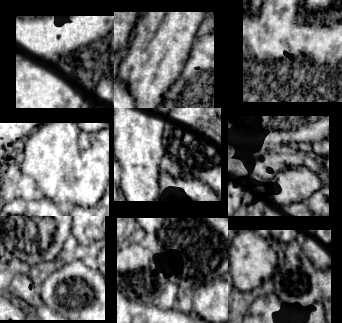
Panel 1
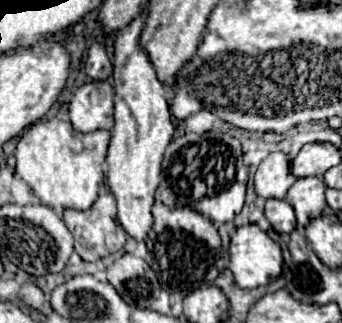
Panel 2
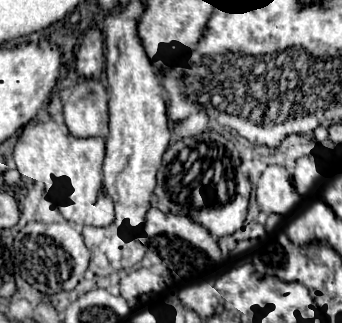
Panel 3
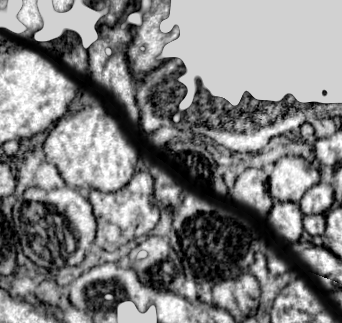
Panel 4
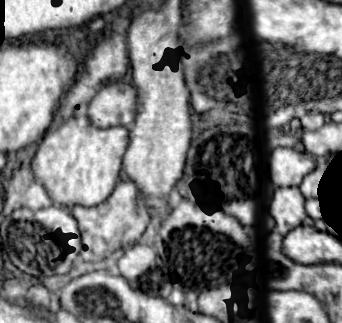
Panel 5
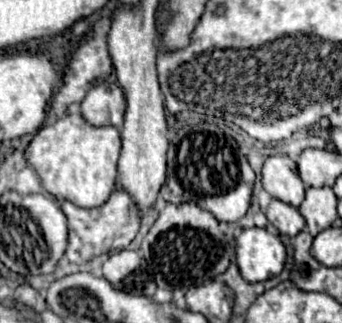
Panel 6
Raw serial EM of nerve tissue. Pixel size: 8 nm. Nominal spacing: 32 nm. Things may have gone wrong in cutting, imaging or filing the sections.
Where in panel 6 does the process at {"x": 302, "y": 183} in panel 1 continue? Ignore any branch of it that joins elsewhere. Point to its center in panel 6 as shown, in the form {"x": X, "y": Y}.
{"x": 316, "y": 168}

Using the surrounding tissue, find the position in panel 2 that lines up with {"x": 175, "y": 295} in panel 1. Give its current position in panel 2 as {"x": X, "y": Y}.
{"x": 167, "y": 302}

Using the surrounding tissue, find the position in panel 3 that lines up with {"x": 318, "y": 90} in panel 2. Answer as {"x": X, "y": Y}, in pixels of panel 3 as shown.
{"x": 302, "y": 99}

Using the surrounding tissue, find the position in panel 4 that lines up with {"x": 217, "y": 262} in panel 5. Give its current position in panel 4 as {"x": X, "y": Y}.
{"x": 229, "y": 250}

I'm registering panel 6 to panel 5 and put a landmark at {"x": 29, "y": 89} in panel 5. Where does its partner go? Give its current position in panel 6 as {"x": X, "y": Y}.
{"x": 20, "y": 91}

